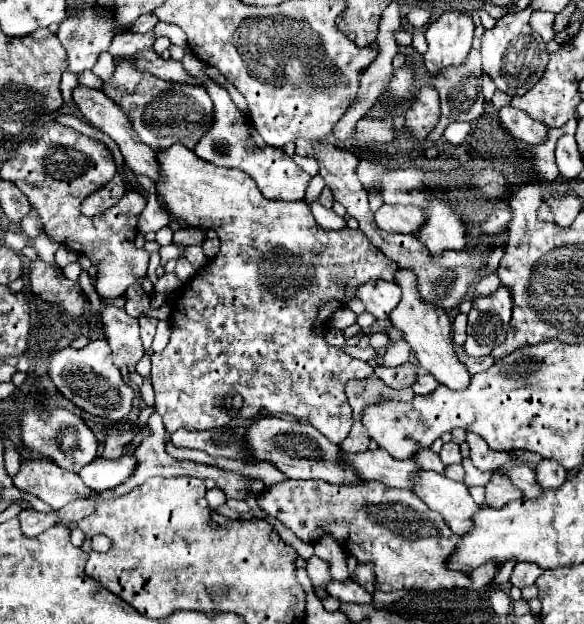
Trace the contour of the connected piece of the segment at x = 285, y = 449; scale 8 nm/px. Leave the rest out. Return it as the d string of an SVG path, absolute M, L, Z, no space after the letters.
M262 418L246 428L246 452L260 462L274 464L288 478L320 478L330 484L358 484L354 468L340 462L340 446L316 432L308 424L288 422L282 418Z

